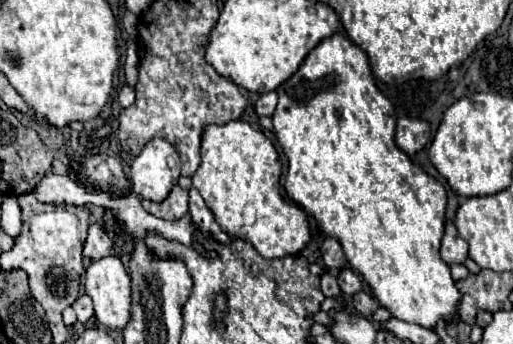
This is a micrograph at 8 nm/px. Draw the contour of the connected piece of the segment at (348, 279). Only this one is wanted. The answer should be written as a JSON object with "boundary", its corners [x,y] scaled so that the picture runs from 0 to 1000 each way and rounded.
{"boundary":[[[680,779],[665,785],[665,797],[661,797],[661,826],[665,826],[669,855],[676,855],[676,860],[692,860],[696,849],[708,843],[704,808],[700,808],[688,785],[680,785]]]}

